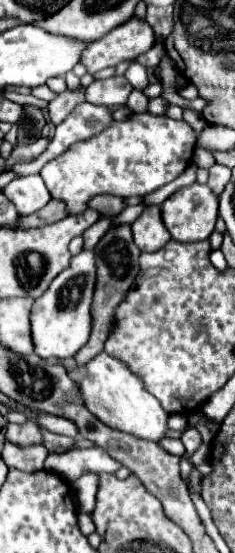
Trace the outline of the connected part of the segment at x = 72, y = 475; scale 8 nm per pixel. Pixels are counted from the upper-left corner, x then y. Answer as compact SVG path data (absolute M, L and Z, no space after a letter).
M76 449L62 455L50 455L44 463L46 471L62 475L66 481L76 481L84 475L84 471L94 473L116 473L120 469L120 461L112 459L104 449Z

